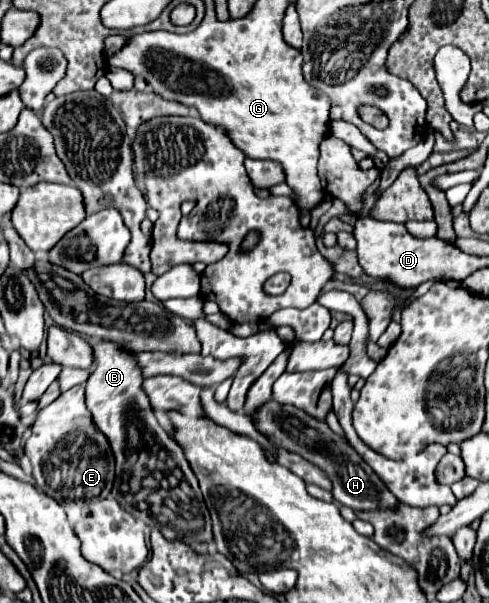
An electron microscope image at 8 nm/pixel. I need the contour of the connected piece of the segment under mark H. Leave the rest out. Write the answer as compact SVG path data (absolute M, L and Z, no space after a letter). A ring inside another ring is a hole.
M270 400L256 412L256 428L272 442L284 446L290 452L300 454L302 458L324 470L334 484L332 496L340 504L352 510L394 508L398 504L398 500L394 500L394 494L390 494L390 490L382 486L382 480L370 470L370 466L366 466L366 462L362 462L362 458L352 450L352 446L338 434L334 434L326 422L314 422L314 418L306 418L302 410L294 410L294 406L278 408L278 402Z

